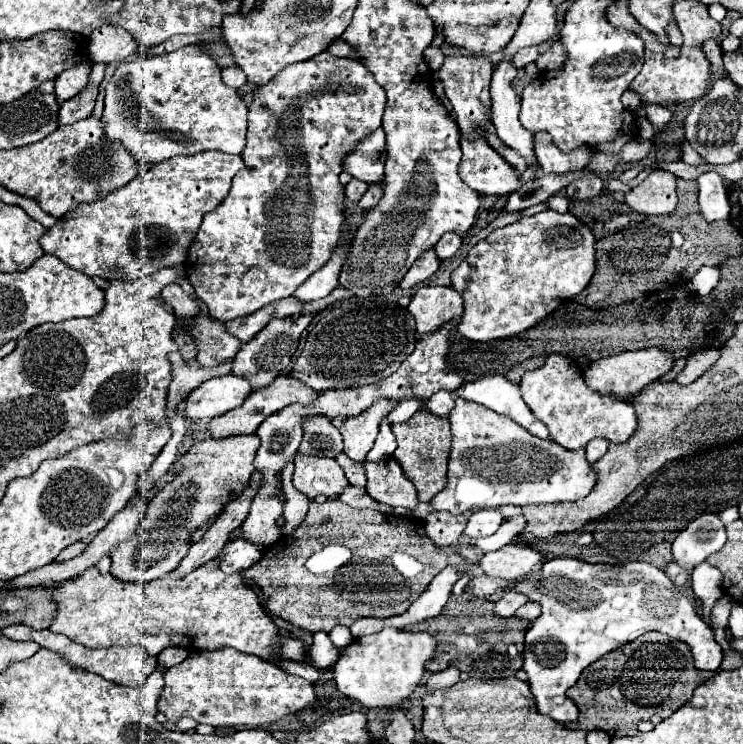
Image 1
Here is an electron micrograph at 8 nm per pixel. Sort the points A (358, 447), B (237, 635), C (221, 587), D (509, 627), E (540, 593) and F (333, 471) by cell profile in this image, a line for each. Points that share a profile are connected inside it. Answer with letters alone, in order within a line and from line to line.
A
B C
D
E
F

